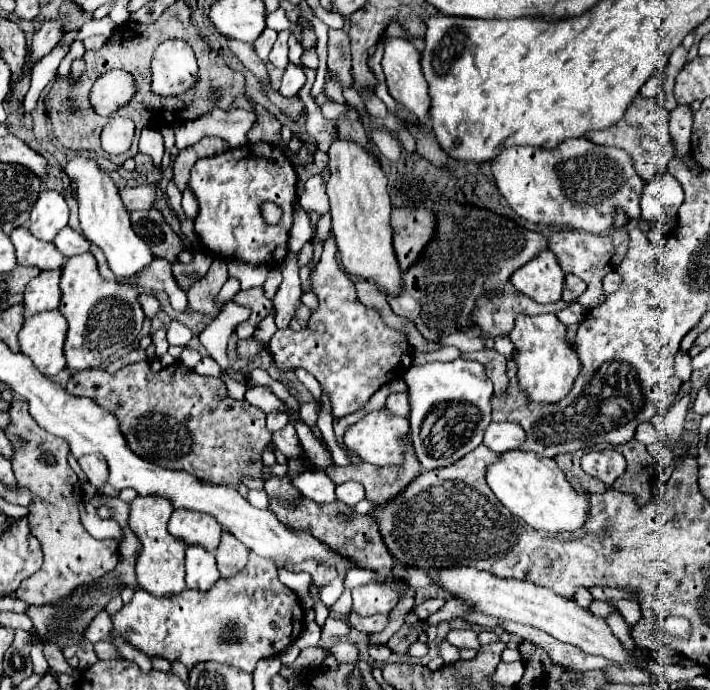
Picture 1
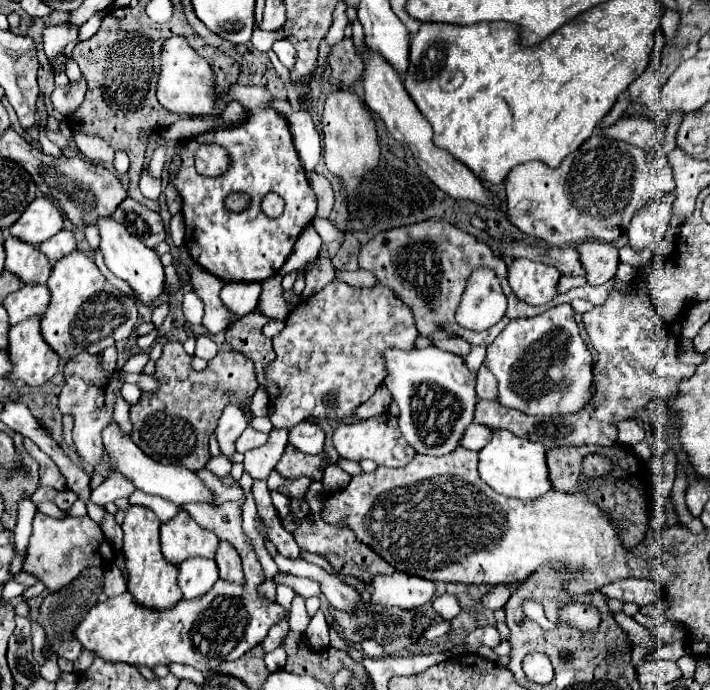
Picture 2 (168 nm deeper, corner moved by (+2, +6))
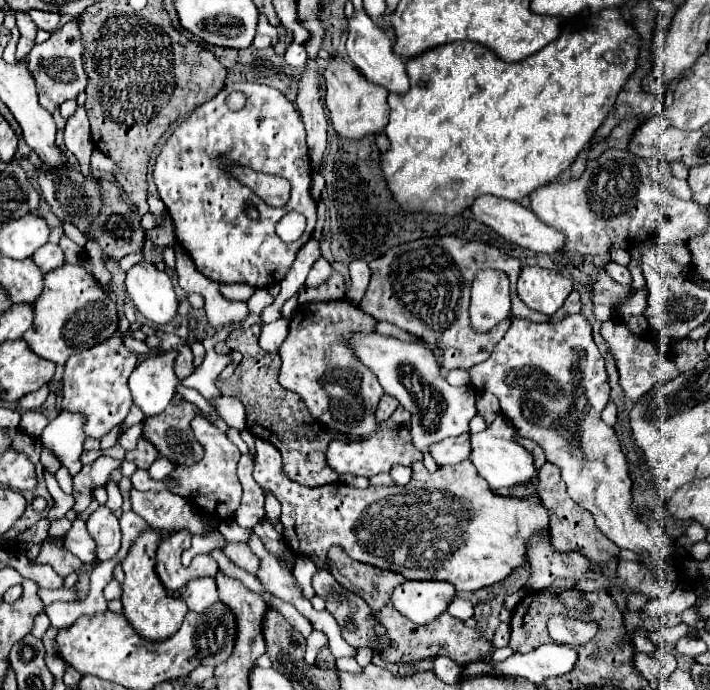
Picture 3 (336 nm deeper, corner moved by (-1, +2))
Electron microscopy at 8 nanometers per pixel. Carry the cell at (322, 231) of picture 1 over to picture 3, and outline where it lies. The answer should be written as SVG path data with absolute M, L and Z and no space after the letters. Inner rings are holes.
M279 319L273 321L269 325L261 327L261 337L259 337L259 345L267 351L277 351L279 345L285 341L287 337L287 329L289 329L289 321L287 319Z

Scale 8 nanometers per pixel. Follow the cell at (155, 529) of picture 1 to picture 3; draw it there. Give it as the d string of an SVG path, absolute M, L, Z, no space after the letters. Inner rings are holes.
M145 529L141 535L131 543L127 557L123 559L123 571L125 571L125 581L123 581L123 615L129 619L129 623L135 627L135 631L149 639L149 641L163 641L171 637L183 623L183 617L187 613L187 605L169 593L163 583L159 583L159 575L155 575L155 551L159 547L161 533L155 529Z

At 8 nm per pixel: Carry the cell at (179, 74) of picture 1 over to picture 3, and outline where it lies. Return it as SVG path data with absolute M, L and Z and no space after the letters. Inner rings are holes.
M227 85L211 101L191 111L159 153L153 177L159 197L173 217L177 243L205 277L219 283L247 283L257 289L279 283L315 229L317 203L311 197L313 169L307 159L305 127L295 105L281 91L267 85ZM233 89L243 91L247 97L241 111L229 111L225 105L225 97ZM219 155L253 171L285 177L291 183L289 201L283 207L271 207L249 187L233 183L231 175L221 171ZM247 201L257 205L257 221L243 213ZM289 211L299 211L307 217L305 233L295 243L285 243L275 233L277 221Z

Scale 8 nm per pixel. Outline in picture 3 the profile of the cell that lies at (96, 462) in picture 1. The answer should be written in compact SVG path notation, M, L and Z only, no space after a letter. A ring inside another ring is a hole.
M113 335L111 339L73 355L65 363L63 373L63 401L61 409L71 413L81 413L85 417L85 435L89 439L101 439L113 427L117 427L129 413L133 403L131 391L127 387L127 377L137 365L137 353L129 351L123 341Z

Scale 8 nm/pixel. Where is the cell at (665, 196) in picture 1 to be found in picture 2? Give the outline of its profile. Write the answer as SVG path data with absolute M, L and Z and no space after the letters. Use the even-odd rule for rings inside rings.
M672 193L662 195L660 199L656 199L656 203L644 207L644 211L636 215L636 219L632 219L626 233L628 233L628 245L634 251L650 249L650 243L662 237L662 233L668 229L668 219L672 217L672 203L674 203Z

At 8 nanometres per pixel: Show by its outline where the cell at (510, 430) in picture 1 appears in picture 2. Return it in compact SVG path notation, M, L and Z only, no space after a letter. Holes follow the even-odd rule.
M472 423L472 425L464 431L464 435L462 435L462 439L460 439L460 445L462 445L464 449L470 449L470 451L480 451L480 447L484 447L484 443L488 441L488 435L492 435L492 429L490 429L490 427Z

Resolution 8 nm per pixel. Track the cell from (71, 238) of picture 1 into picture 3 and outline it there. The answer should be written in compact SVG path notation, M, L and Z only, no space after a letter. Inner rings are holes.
M47 243L43 245L41 249L37 249L33 253L33 261L37 263L37 267L47 273L51 269L57 269L61 265L65 265L65 259L63 259L63 249L59 245L53 245L53 243Z

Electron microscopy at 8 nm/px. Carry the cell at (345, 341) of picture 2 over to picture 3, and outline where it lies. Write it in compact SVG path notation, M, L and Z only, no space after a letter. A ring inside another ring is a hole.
M347 299L303 303L295 309L289 335L279 347L283 361L279 383L297 393L311 415L323 425L331 425L353 437L369 437L375 431L375 409L383 397L383 387L377 377L355 359L347 335L355 335L355 331L375 331L377 323L375 317Z

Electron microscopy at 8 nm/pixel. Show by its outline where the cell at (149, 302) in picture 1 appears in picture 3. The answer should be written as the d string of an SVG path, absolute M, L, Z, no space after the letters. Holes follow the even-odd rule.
M63 223L62 227L64 229L65 234L76 244L78 244L81 247L84 247L86 244L86 238L83 235L83 233L81 233L81 231L79 231L79 229L77 229L77 227L75 227L72 223Z

